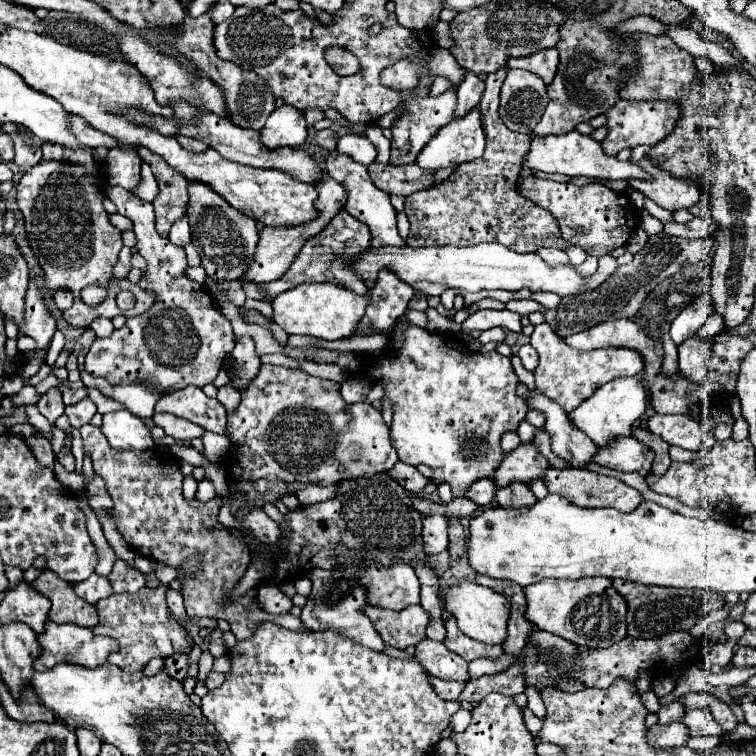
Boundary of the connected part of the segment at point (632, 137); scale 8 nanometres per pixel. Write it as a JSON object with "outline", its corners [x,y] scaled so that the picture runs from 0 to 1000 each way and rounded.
{"outline":[[[819,132],[808,146],[800,148],[803,156],[803,180],[795,188],[795,196],[806,206],[816,206],[824,196],[840,196],[845,190],[864,193],[866,188],[877,185],[888,172],[898,153],[898,143],[888,135],[829,135]]]}

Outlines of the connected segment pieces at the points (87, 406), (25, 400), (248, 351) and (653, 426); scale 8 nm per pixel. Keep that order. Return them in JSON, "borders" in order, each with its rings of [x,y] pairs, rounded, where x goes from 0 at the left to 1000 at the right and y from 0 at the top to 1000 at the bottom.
{"borders":[[[[120,526],[115,529],[107,529],[104,534],[97,534],[97,537],[89,537],[86,540],[86,548],[91,550],[91,558],[99,563],[99,566],[107,566],[110,561],[120,558],[123,548],[128,545],[128,537]]],[[[33,508],[33,511],[28,513],[28,519],[22,519],[22,521],[17,524],[17,534],[20,534],[20,537],[25,537],[25,534],[49,534],[52,526],[54,526],[54,521],[46,516],[46,511]]],[[[329,444],[313,447],[308,466],[295,476],[295,489],[303,495],[303,503],[311,516],[327,513],[345,487],[345,474],[337,463],[337,452]]],[[[866,548],[856,556],[856,566],[882,587],[893,587],[914,598],[925,598],[930,587],[930,563],[911,548]]]]}

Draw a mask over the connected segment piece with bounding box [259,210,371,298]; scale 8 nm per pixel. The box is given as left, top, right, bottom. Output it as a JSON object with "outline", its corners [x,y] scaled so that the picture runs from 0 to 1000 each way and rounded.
{"outline":[[[451,278],[446,286],[440,286],[438,291],[440,296],[430,299],[419,312],[409,315],[398,333],[393,336],[393,341],[388,344],[388,349],[382,352],[382,357],[374,362],[374,368],[358,373],[358,376],[345,376],[343,381],[364,394],[369,386],[377,386],[377,384],[385,384],[396,376],[403,376],[403,373],[435,373],[435,376],[443,376],[448,381],[459,381],[464,386],[472,386],[472,389],[485,389],[488,381],[480,376],[478,365],[467,357],[467,347],[488,331],[491,325],[491,310],[488,310],[488,302],[470,291],[464,283],[459,283],[456,278]]]}

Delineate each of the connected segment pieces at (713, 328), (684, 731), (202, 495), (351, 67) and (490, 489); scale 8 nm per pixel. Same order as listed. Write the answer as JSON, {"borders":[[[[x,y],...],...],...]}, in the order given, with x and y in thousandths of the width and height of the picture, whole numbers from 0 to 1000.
{"borders":[[[[943,413],[938,421],[935,421],[935,426],[930,429],[930,434],[925,434],[925,447],[927,450],[938,450],[938,452],[943,452],[943,447],[951,442],[956,437],[956,421],[948,415],[948,413]]],[[[903,955],[866,958],[856,966],[856,981],[866,989],[890,989],[903,987],[911,979],[911,963]]],[[[274,635],[263,638],[263,648],[261,648],[261,661],[263,661],[263,664],[276,664],[276,661],[282,661],[282,659],[284,659],[284,648],[282,648],[279,638],[274,638]]],[[[435,63],[433,66],[433,82],[440,87],[440,93],[450,101],[462,101],[472,97],[476,83],[472,77],[456,63]]],[[[644,632],[644,635],[631,635],[631,638],[620,646],[618,659],[626,661],[626,664],[631,664],[634,669],[647,669],[647,667],[652,664],[652,659],[655,659],[655,651],[657,651],[657,640],[655,640],[649,632]]]]}

